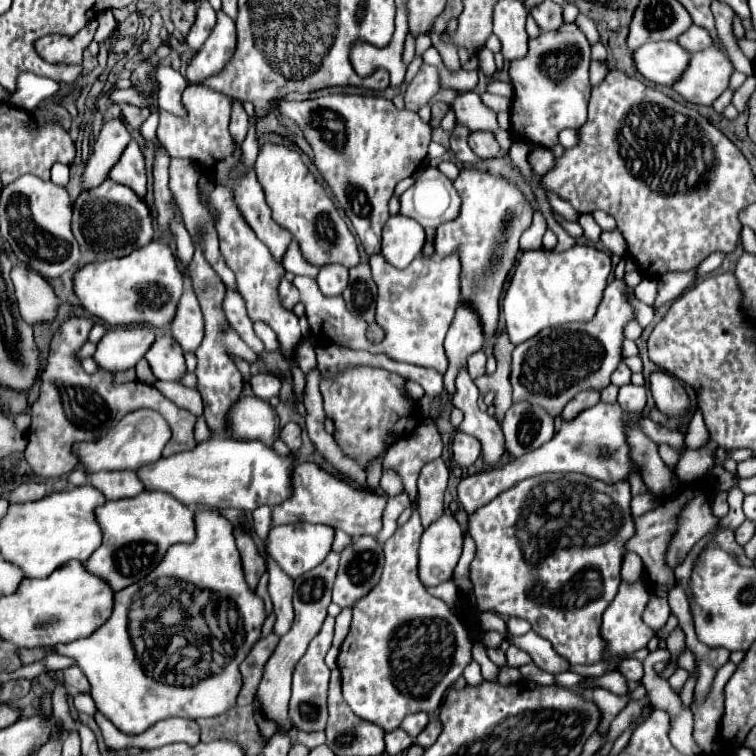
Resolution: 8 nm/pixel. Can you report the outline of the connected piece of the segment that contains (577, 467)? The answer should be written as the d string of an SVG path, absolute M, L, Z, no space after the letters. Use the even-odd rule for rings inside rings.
M599 402L593 408L577 414L577 418L563 422L561 430L545 446L533 450L533 454L523 454L521 458L509 460L501 468L481 470L461 478L457 486L457 496L459 502L463 504L463 510L473 514L477 508L489 504L497 494L513 488L521 478L531 478L537 474L579 472L589 478L613 484L619 480L627 480L635 470L629 452L631 448L627 444L627 434L625 434L625 412L621 410L621 406L617 406L617 402L615 404Z

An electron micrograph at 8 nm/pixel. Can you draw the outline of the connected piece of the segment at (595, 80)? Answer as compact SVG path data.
M591 60L591 84L593 84L593 86L597 86L597 84L605 78L605 74L609 72L609 68L607 68L607 66L609 66L607 62Z

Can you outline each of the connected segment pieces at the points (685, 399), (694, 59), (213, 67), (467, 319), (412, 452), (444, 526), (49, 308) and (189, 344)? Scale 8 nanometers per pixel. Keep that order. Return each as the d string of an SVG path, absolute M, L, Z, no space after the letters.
M655 372L651 376L651 394L657 408L669 418L685 418L691 410L691 398L687 396L683 384L669 376L667 372Z
M711 46L691 56L691 62L673 88L689 102L711 106L727 88L733 64L719 46Z
M223 10L217 12L217 24L209 36L209 40L201 46L201 50L187 64L187 80L199 82L221 70L229 62L235 52L237 34L235 20L231 20Z
M459 304L453 324L445 338L445 352L449 358L449 368L445 372L445 390L449 396L455 394L457 370L467 364L467 358L483 348L483 330L475 310L467 304Z
M433 422L421 424L411 436L401 438L397 444L393 444L383 460L383 468L393 468L401 478L407 494L411 500L417 494L417 478L427 460L435 460L441 456L443 442L433 426Z
M451 514L441 516L423 532L419 546L419 578L423 586L431 588L451 580L461 546L463 532Z
M13 266L11 280L15 286L19 312L25 322L37 324L55 318L59 298L41 274L27 266Z
M187 288L177 304L173 322L169 324L171 336L185 352L195 352L203 340L203 314L191 288Z

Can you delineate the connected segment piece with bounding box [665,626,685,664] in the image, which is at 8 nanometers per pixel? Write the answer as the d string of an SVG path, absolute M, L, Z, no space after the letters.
M679 626L671 632L671 636L665 640L665 644L667 644L667 650L671 652L671 662L677 664L679 654L685 650L685 634L679 630Z

